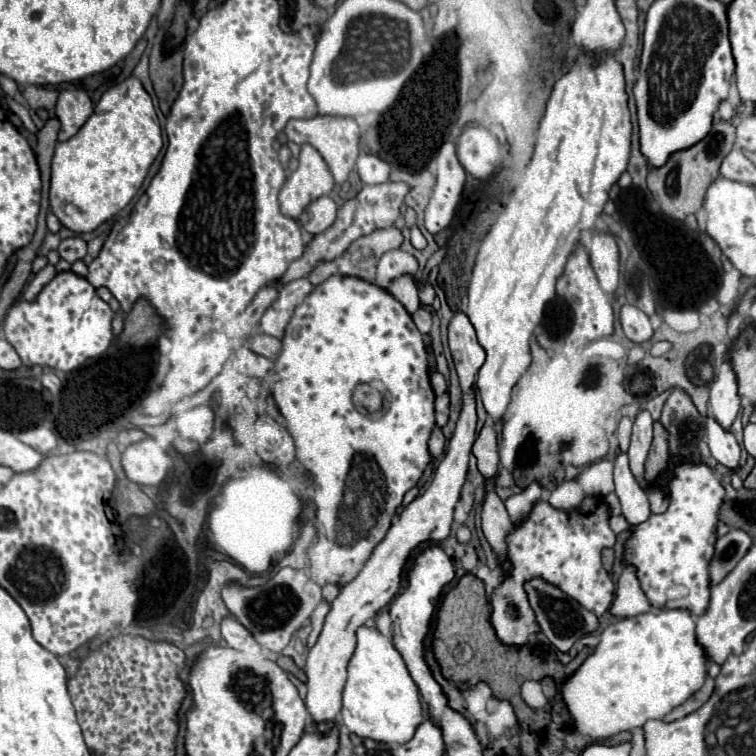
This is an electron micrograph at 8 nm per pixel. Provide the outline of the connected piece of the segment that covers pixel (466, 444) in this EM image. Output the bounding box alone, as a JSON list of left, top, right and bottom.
[305,310,485,734]

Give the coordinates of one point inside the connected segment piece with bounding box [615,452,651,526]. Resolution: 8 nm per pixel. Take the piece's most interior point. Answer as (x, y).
(634, 502)

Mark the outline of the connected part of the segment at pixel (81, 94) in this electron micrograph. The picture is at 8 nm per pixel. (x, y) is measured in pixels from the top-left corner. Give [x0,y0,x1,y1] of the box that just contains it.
[55,88,93,140]

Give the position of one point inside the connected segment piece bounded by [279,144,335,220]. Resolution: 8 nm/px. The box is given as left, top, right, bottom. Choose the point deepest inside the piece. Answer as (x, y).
(312, 179)

